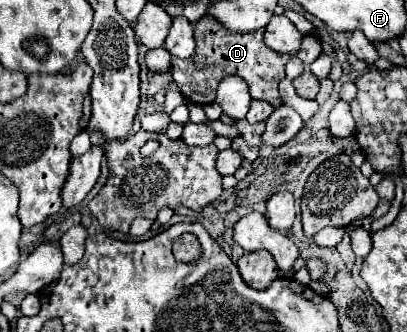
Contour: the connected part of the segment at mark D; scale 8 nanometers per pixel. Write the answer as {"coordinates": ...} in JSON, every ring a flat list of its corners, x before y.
{"coordinates":[[203,16,195,24,195,54,187,60,173,58,171,60,171,74,175,84,179,86,181,94,193,104,211,104,215,100,215,90,221,78,227,74,241,76,251,90,255,100,265,100,273,108,279,108,281,96,277,94,279,82,285,78,285,65,290,58,289,54,279,54,263,42,263,30,255,32,229,32,213,18]]}

